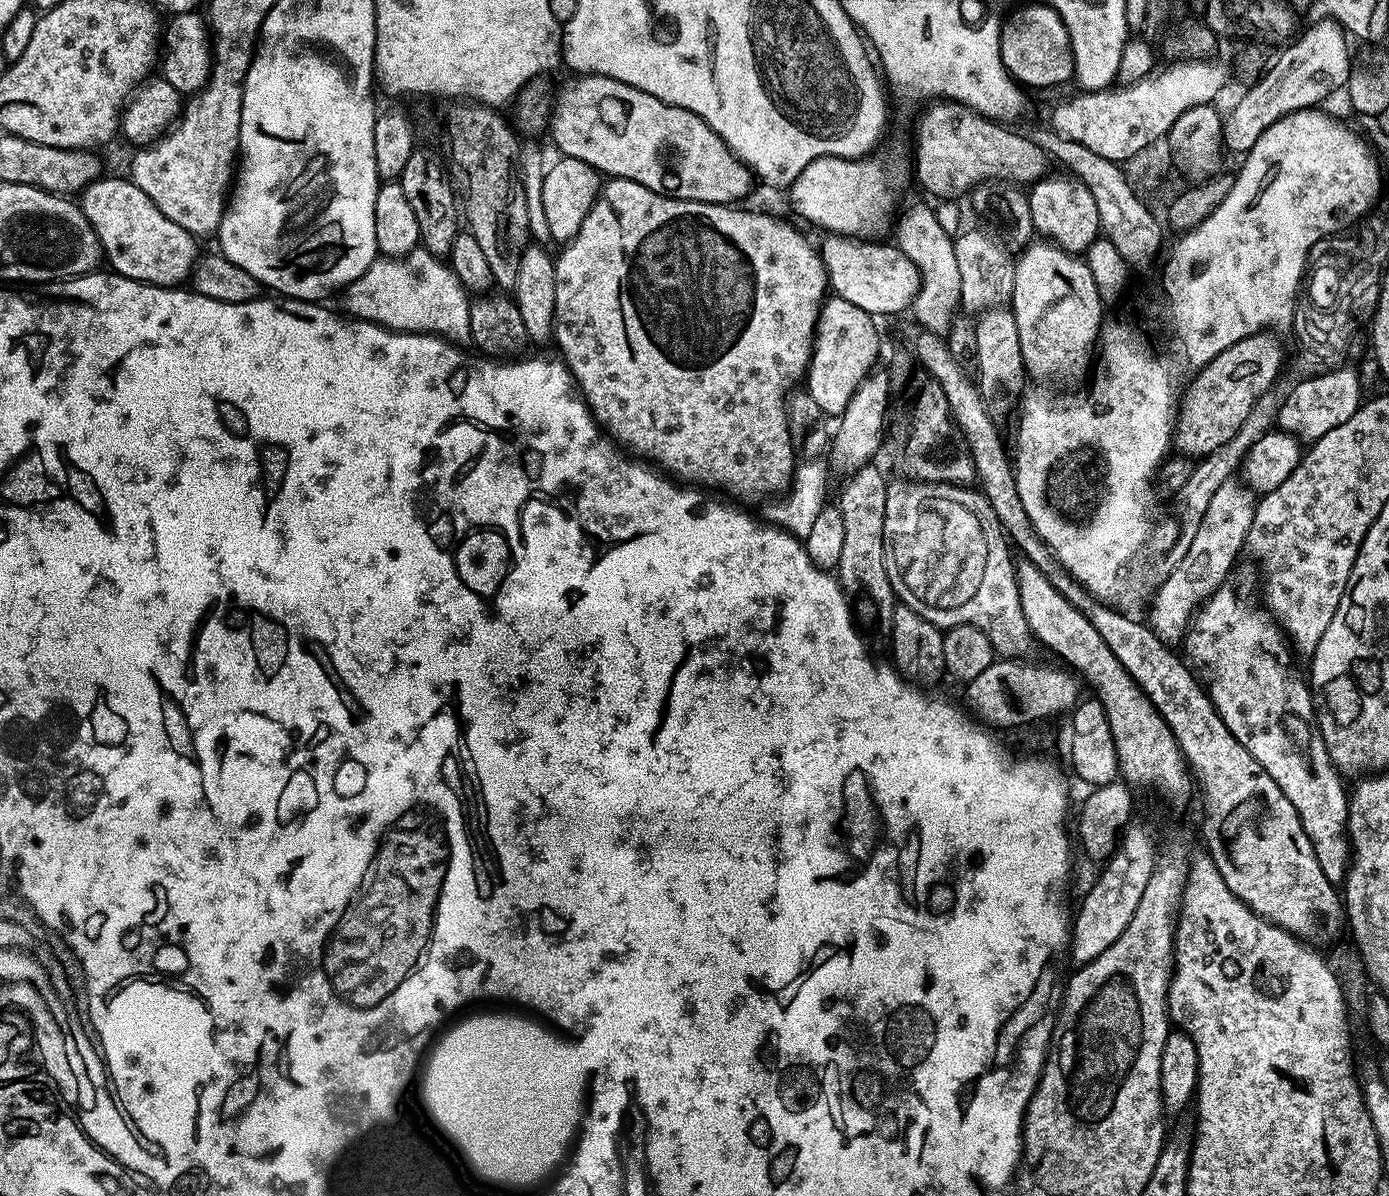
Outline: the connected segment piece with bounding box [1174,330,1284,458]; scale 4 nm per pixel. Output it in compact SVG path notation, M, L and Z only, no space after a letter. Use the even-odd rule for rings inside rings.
M1272 330L1250 334L1197 371L1200 373L1189 382L1185 392L1183 389L1178 400L1174 448L1181 457L1203 458L1218 450L1218 446L1226 446L1238 434L1242 422L1246 422L1254 402L1273 391L1272 383L1279 378L1284 364L1284 344L1276 336L1279 335Z

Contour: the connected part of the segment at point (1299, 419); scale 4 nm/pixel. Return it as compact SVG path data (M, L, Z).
M1332 368L1321 376L1300 380L1292 389L1287 389L1276 415L1275 427L1301 442L1314 442L1322 438L1322 434L1330 434L1334 426L1342 426L1346 418L1360 409L1361 403L1359 374L1352 368Z

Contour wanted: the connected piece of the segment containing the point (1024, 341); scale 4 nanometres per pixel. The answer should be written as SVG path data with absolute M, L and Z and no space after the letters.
M1033 242L1023 249L1014 260L1014 290L1010 307L1014 322L1018 326L1018 346L1022 350L1022 362L1029 377L1037 376L1037 381L1064 380L1079 372L1089 371L1088 355L1093 355L1097 347L1102 323L1105 321L1104 305L1095 285L1090 266L1079 255L1062 250L1051 242Z

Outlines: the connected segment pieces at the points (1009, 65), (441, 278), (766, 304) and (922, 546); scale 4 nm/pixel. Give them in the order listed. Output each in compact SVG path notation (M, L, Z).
M1047 3L1028 4L1016 13L1005 15L1004 23L1000 25L1000 53L1004 68L1012 75L1013 80L1021 85L1028 84L1064 84L1074 76L1074 58L1072 43L1068 37L1062 18Z
M418 246L405 256L377 258L362 275L343 289L343 311L357 320L369 320L390 328L394 332L426 332L429 336L442 336L453 342L464 342L470 337L469 293L465 292L462 282L454 270L441 257L430 254L423 246Z
M615 178L603 181L596 201L590 206L582 226L578 226L578 234L574 234L561 248L564 249L560 257L557 255L554 260L554 341L560 347L559 355L572 373L572 379L576 381L579 395L601 429L617 445L651 462L677 481L695 482L736 502L767 501L779 497L788 488L794 469L794 443L788 433L786 397L799 385L796 384L799 380L801 383L805 379L808 364L812 361L816 318L829 291L828 275L824 273L817 249L808 245L802 233L795 232L790 225L772 216L743 212L740 206L675 200L654 190L646 190L646 186L638 182Z
M907 482L889 487L886 494L886 522L884 523L884 561L886 562L886 574L890 578L892 591L896 593L896 599L899 603L910 606L914 614L922 614L926 622L930 622L935 628L947 630L954 626L969 624L978 626L986 638L990 638L993 653L999 654L1004 658L1020 658L1025 655L1028 647L1033 647L1034 637L1030 626L1026 622L1026 616L1022 614L1022 604L1020 595L1014 586L1008 588L996 588L999 584L1011 585L1014 580L1014 560L1008 557L1009 543L1002 533L1000 521L997 520L994 510L988 504L988 500L975 487L961 486L958 484L930 484L927 482Z

